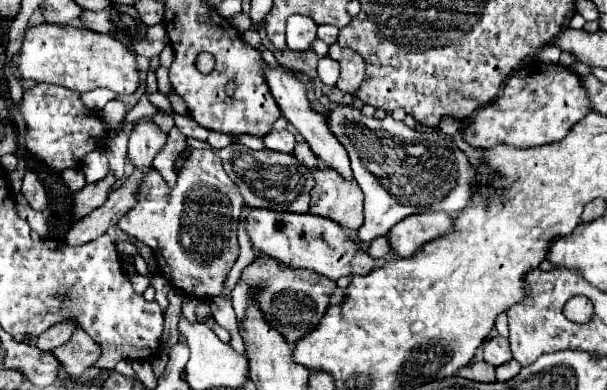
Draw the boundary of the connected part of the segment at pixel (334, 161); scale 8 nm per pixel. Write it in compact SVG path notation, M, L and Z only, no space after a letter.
M264 64L264 78L266 78L266 84L268 84L268 88L270 88L270 92L272 92L274 100L276 100L276 104L278 104L278 108L282 110L282 116L304 136L304 140L310 144L312 152L314 152L326 166L330 166L330 168L334 168L334 170L340 170L340 174L342 174L344 178L352 178L352 168L350 168L350 160L348 160L348 154L346 154L344 146L338 142L338 138L336 138L336 136L332 134L332 130L328 128L326 118L310 108L310 102L308 102L308 96L306 96L306 88L304 88L304 84L294 76L294 72L288 70L288 68L284 68L284 66L272 68L272 66Z

